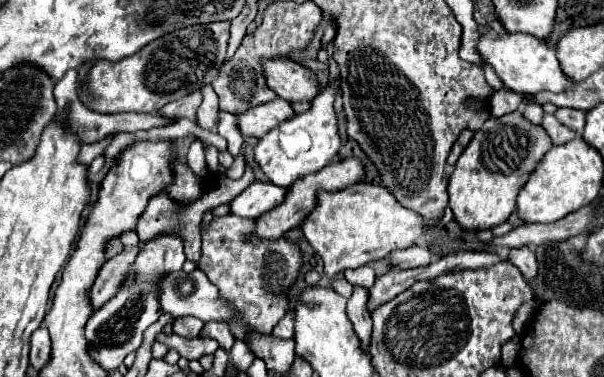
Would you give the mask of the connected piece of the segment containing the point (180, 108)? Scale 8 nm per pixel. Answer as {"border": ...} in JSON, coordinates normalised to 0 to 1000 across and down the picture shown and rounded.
{"border":[[[323,241],[323,247],[303,257],[303,263],[290,268],[290,273],[270,279],[260,300],[276,310],[276,316],[286,316],[286,321],[293,321],[293,316],[316,316],[316,321],[323,321],[329,279],[333,279],[333,247]]]}

